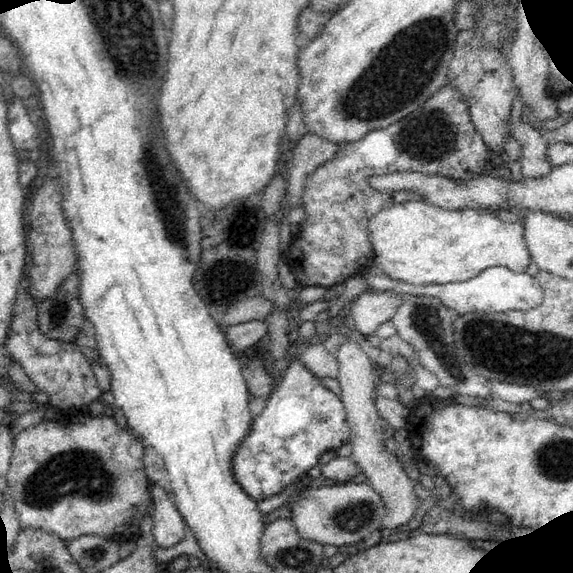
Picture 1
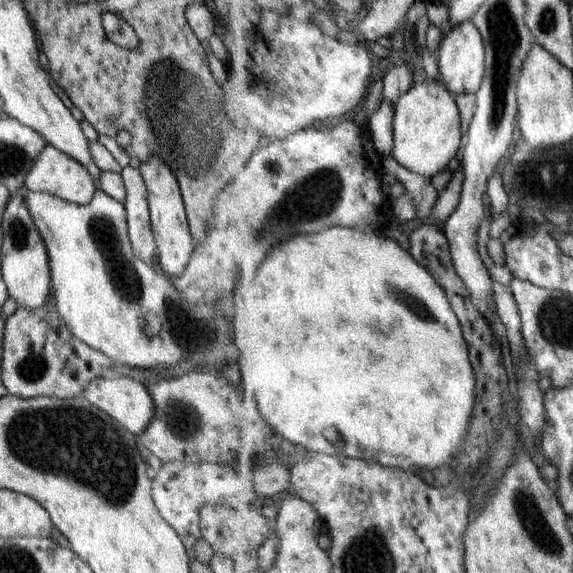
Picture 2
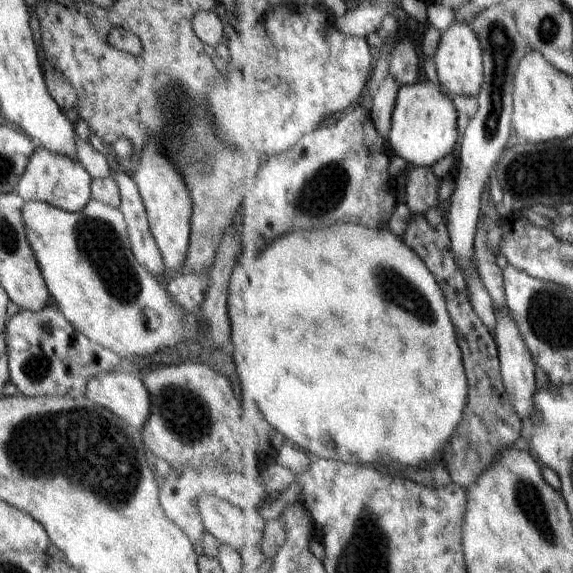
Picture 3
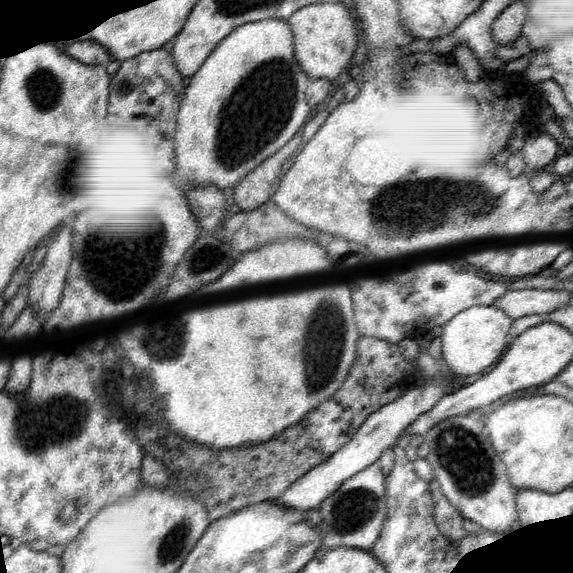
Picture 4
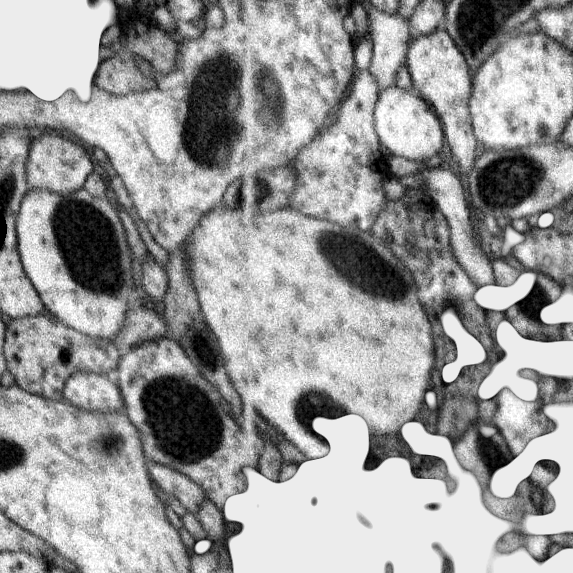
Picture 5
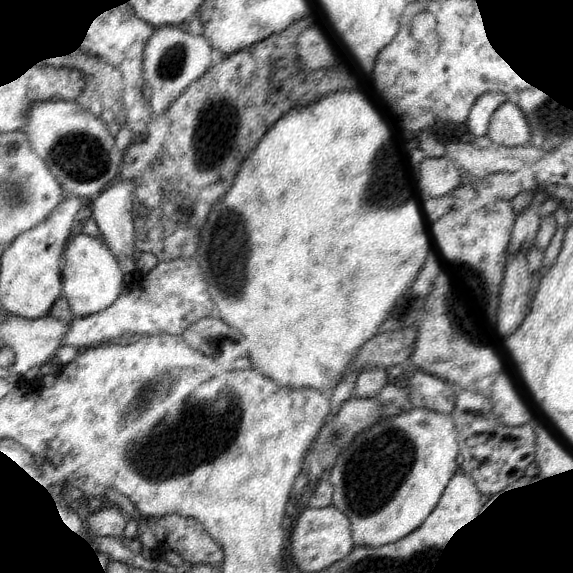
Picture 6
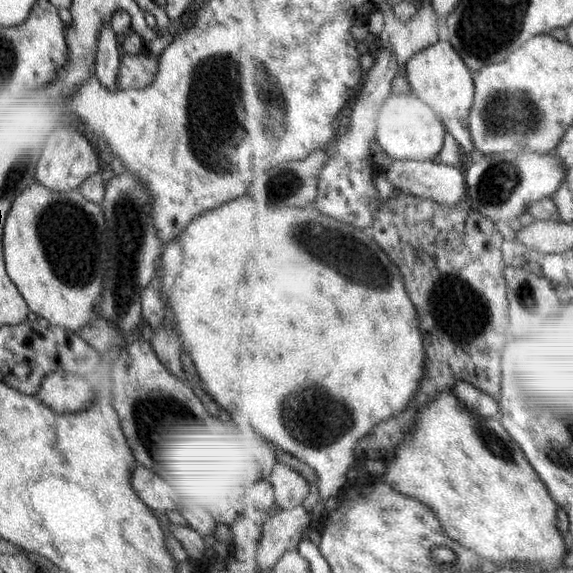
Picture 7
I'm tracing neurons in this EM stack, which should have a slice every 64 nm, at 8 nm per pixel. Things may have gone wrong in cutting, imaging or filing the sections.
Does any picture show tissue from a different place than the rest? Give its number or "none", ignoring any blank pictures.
1

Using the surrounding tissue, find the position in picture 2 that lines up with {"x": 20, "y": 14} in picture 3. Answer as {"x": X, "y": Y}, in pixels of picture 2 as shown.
{"x": 24, "y": 16}

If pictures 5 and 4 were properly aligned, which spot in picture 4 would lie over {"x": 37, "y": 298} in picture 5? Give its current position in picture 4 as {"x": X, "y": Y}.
{"x": 193, "y": 68}

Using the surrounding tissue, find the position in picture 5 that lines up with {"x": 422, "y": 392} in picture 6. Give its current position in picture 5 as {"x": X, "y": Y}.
{"x": 129, "y": 326}

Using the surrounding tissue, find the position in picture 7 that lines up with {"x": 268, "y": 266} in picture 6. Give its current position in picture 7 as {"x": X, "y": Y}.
{"x": 324, "y": 287}

